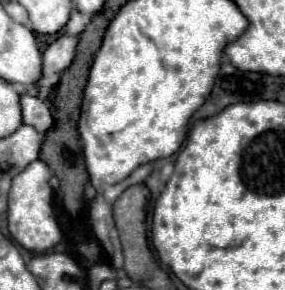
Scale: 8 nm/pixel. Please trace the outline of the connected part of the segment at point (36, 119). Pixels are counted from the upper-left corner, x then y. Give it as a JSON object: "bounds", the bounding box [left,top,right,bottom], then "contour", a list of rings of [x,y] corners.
{"bounds":[20,94,54,134],"contour":[[[24,94],[20,102],[22,102],[22,120],[44,134],[54,122],[50,108],[40,98],[30,94]]]}

